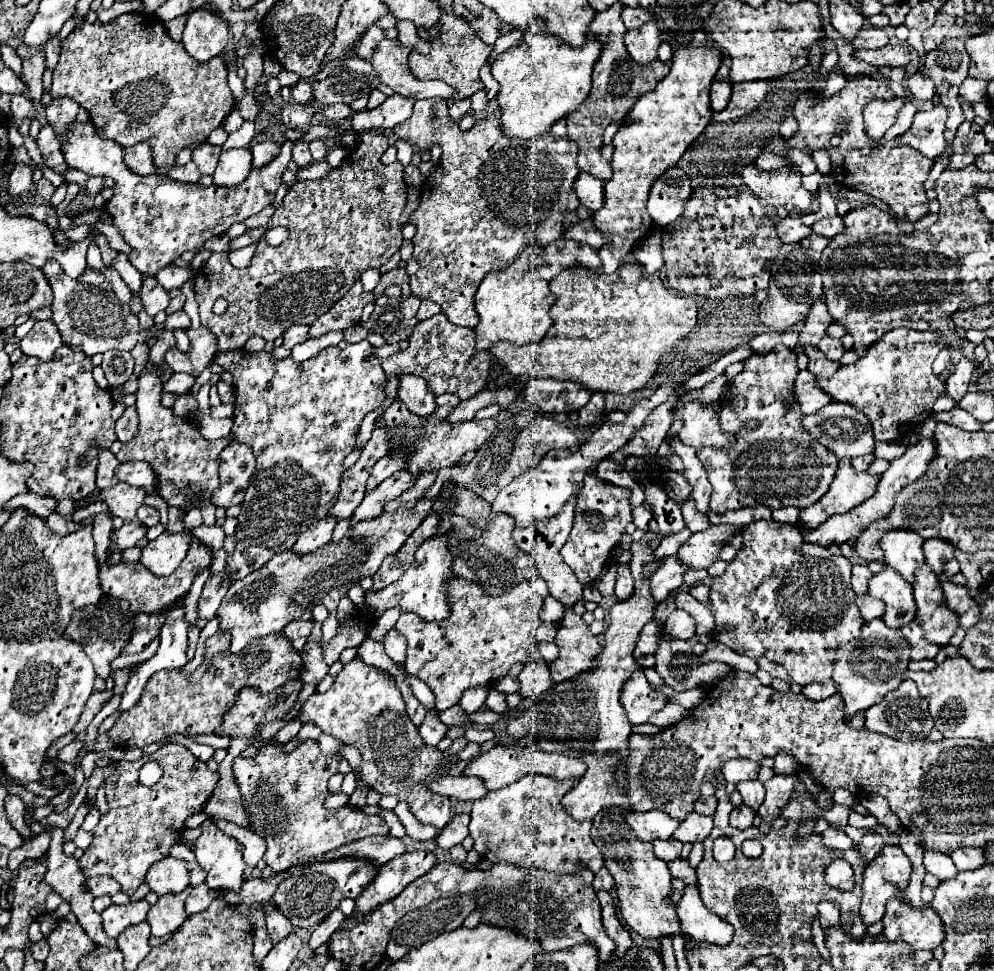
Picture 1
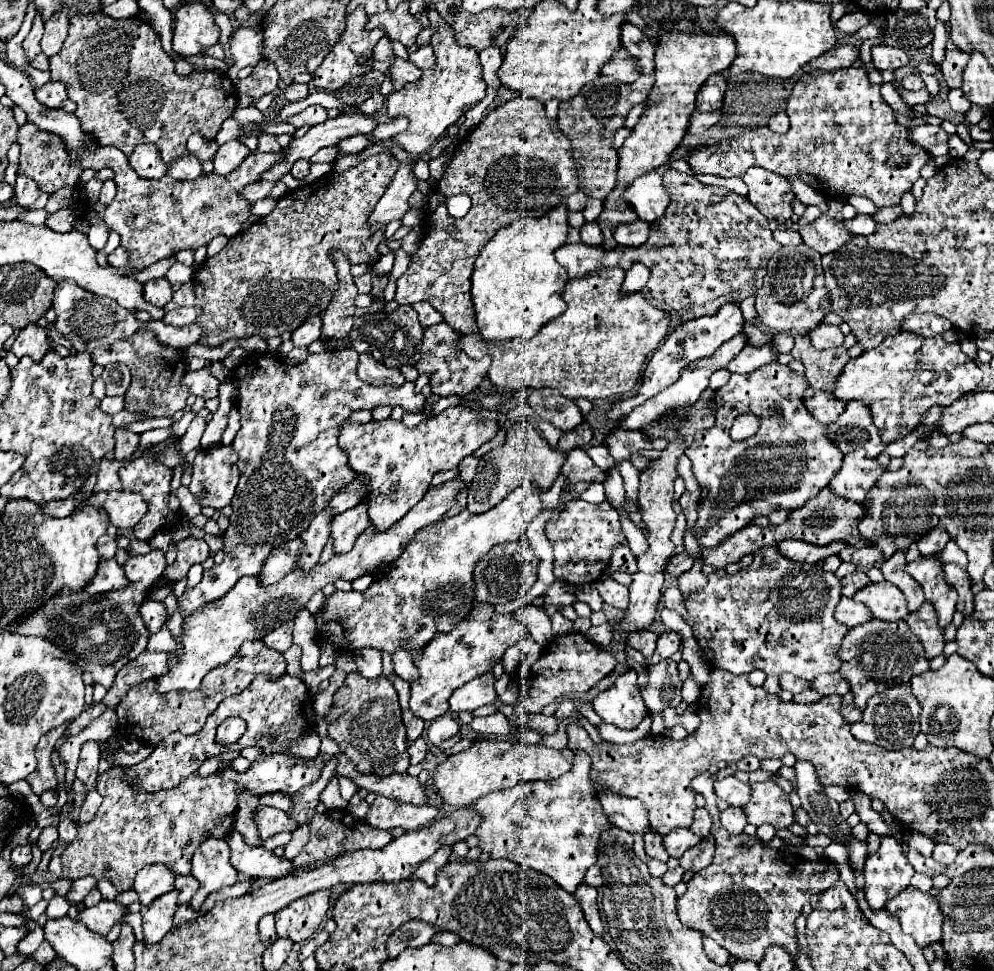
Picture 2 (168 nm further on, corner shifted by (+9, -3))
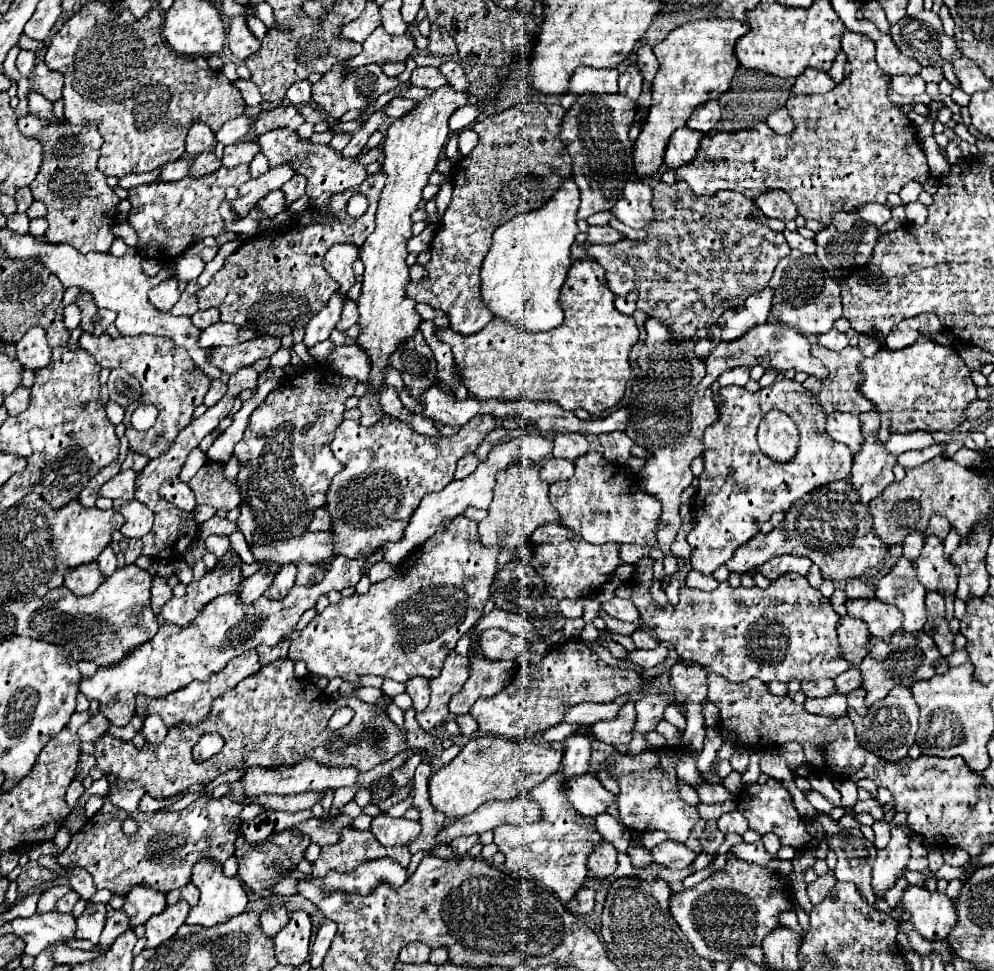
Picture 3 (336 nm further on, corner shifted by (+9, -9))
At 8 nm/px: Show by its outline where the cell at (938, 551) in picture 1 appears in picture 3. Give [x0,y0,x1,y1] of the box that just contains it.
[924,516,950,540]

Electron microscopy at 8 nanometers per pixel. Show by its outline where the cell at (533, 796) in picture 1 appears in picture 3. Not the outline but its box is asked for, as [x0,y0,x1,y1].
[494,736,604,902]

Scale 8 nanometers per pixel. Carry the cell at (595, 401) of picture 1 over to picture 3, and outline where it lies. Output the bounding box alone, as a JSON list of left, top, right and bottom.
[540,458,574,482]

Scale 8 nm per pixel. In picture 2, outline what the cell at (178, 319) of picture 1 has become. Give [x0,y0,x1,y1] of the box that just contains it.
[164,306,200,326]

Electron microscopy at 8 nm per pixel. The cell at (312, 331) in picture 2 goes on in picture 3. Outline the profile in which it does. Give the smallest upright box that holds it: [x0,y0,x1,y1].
[302,292,342,348]

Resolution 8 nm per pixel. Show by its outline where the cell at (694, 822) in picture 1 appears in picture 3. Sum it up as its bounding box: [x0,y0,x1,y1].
[650,840,698,870]

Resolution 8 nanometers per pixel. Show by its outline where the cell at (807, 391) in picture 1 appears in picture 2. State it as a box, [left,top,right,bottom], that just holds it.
[804,392,846,424]

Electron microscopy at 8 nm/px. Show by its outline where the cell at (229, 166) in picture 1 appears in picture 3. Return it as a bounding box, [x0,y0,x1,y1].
[222,140,260,168]

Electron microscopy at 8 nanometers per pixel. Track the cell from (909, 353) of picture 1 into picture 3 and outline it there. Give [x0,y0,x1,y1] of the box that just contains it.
[860,338,978,432]

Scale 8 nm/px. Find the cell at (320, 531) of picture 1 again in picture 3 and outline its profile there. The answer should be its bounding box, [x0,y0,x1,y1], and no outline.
[240,564,276,604]

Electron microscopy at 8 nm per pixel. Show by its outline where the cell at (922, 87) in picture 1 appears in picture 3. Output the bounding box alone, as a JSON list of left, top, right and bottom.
[890,76,926,96]

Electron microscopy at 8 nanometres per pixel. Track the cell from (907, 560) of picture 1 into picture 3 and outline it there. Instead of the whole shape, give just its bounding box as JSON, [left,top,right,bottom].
[876,558,926,632]

